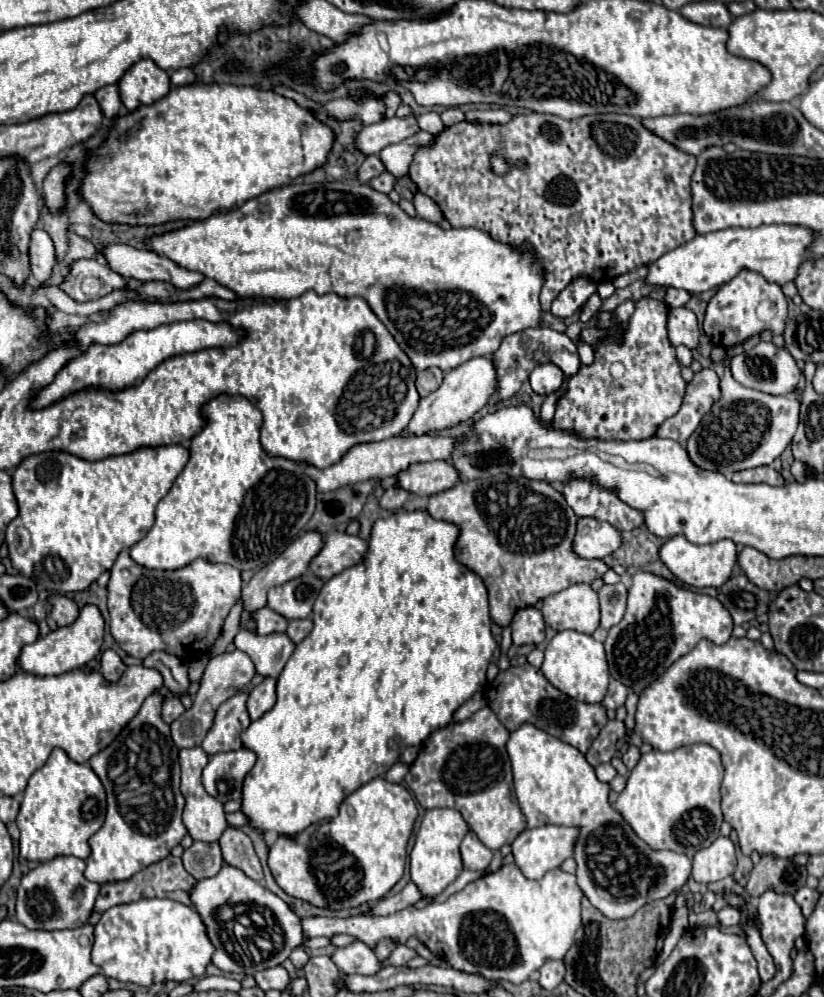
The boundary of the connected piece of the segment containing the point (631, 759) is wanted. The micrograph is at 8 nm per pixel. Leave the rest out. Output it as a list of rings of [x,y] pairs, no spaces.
[[[630,746],[630,748],[622,754],[622,760],[624,760],[626,768],[632,770],[632,768],[638,764],[638,760],[640,760],[640,750],[638,750],[636,746]]]

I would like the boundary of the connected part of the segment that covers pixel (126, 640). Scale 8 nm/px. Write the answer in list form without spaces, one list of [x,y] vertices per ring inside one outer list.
[[[122,550],[110,570],[110,582],[108,582],[110,632],[114,640],[120,644],[120,648],[134,658],[146,658],[154,650],[164,650],[168,654],[178,656],[184,662],[192,662],[194,658],[206,654],[220,636],[222,624],[230,608],[240,598],[240,588],[242,588],[240,572],[228,564],[212,564],[204,558],[198,558],[196,562],[172,572],[148,570],[136,564],[130,558],[128,550]]]

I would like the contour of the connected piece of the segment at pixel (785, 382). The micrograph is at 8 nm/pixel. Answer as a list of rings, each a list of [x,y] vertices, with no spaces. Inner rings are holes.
[[[760,342],[750,352],[732,356],[730,372],[734,380],[740,382],[742,386],[754,388],[766,394],[792,394],[798,388],[798,382],[802,378],[802,372],[798,370],[794,358],[784,348],[776,348],[772,342]]]

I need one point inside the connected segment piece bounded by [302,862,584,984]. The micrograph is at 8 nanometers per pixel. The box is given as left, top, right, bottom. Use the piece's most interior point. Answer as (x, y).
(504, 926)

